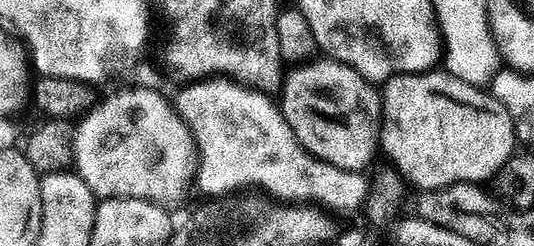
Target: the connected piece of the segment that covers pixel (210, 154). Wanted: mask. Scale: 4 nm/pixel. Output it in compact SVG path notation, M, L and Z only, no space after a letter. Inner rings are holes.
M227 77L196 79L185 85L188 86L186 86L185 89L178 90L176 97L174 96L174 104L176 109L180 112L180 116L187 121L189 129L191 129L193 136L196 138L198 153L202 158L202 172L198 177L198 187L200 185L201 189L208 193L206 195L209 198L223 197L232 192L241 190L243 187L261 187L271 194L273 198L279 199L284 203L306 203L310 200L319 201L318 199L320 199L322 201L328 201L329 205L334 209L354 209L360 204L360 206L365 204L366 198L370 193L370 185L366 180L365 174L360 171L345 171L333 165L327 165L324 161L319 161L318 158L304 150L298 143L298 139L294 135L290 123L286 123L284 112L280 110L279 104L277 104L269 94L262 93L258 89L249 89L248 86L241 85L239 81L234 81Z

